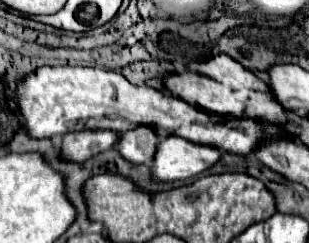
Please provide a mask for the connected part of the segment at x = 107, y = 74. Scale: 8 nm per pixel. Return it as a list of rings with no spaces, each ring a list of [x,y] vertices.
[[[40,67],[24,77],[16,91],[16,101],[24,115],[24,125],[30,137],[56,137],[68,131],[82,129],[112,129],[130,131],[138,125],[152,127],[158,137],[178,135],[194,143],[212,145],[232,153],[250,153],[262,139],[282,135],[280,127],[262,125],[252,119],[214,121],[202,109],[188,105],[176,95],[162,93],[152,87],[132,85],[122,73],[92,69],[92,67]]]

